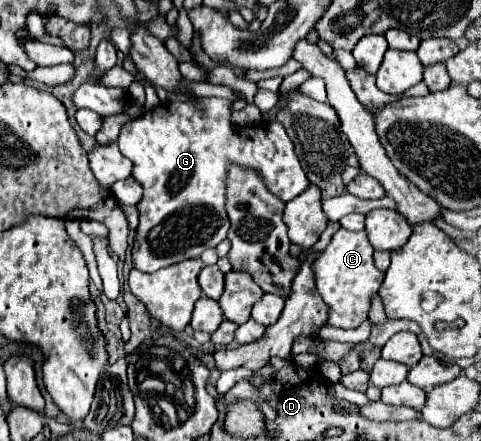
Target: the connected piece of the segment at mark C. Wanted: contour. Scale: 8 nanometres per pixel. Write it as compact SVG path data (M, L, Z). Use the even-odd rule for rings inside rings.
M339 229L327 249L313 261L313 275L323 301L329 305L327 325L339 329L355 329L367 319L371 295L379 291L385 273L373 265L373 247L365 231Z

